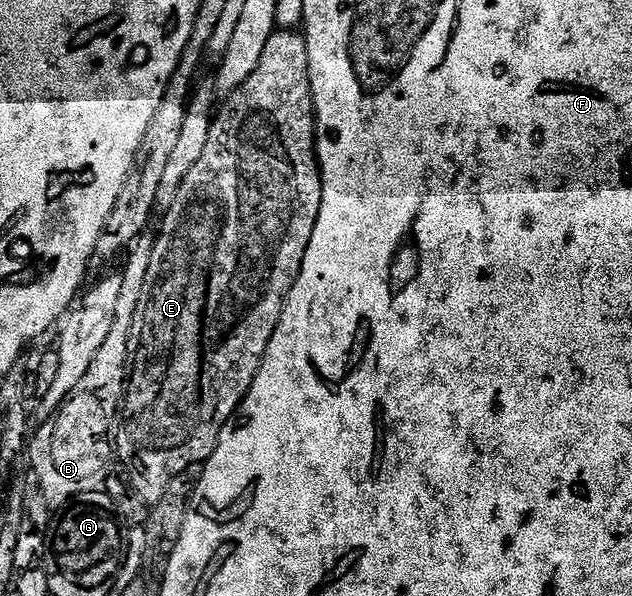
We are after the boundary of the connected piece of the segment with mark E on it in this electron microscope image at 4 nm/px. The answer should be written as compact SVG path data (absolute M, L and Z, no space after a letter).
M276 30L265 45L265 51L261 53L257 70L253 70L253 74L245 78L242 86L218 105L205 150L181 182L172 208L162 213L163 229L155 236L153 258L149 262L149 278L145 278L145 290L141 294L141 302L137 302L137 314L131 327L129 379L125 384L125 399L121 404L122 420L117 443L118 459L123 459L122 467L130 476L135 493L146 504L158 502L163 487L175 476L184 475L188 471L186 468L207 461L221 438L221 430L239 411L240 404L257 378L265 350L277 330L287 295L299 277L305 250L309 250L309 238L313 238L313 226L317 226L317 218L321 214L322 197L323 173L319 171L319 157L315 155L315 99L309 74L307 37L295 30Z

